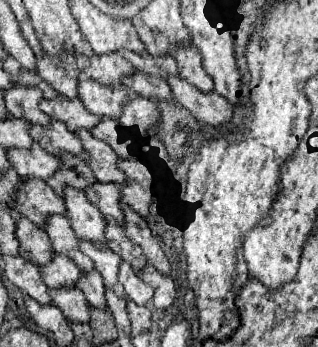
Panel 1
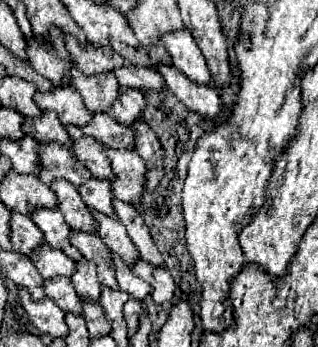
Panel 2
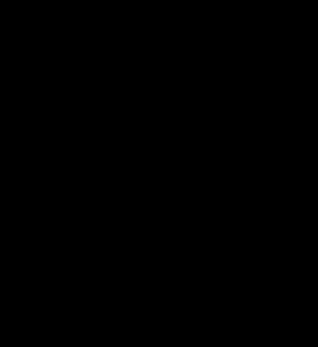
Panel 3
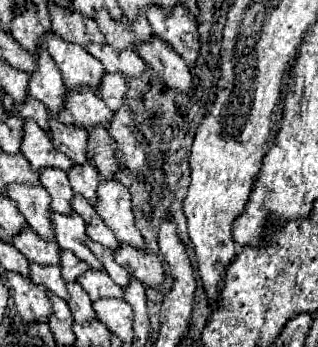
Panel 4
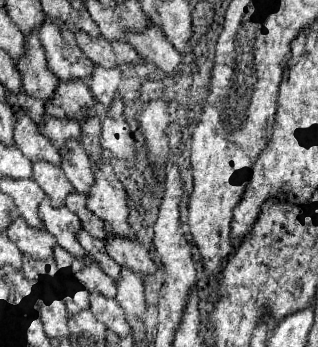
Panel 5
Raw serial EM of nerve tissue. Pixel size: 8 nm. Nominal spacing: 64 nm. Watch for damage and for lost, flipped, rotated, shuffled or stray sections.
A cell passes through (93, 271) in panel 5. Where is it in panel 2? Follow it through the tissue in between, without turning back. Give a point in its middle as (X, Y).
(112, 302)

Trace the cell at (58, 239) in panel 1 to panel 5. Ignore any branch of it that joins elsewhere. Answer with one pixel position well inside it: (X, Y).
(27, 195)

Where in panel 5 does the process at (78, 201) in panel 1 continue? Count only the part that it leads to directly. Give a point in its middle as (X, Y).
(53, 181)

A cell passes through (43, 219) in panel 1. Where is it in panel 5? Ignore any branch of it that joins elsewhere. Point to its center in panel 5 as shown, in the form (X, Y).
(3, 162)

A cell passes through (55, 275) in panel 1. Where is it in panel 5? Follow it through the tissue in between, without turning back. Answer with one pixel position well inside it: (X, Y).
(39, 245)

